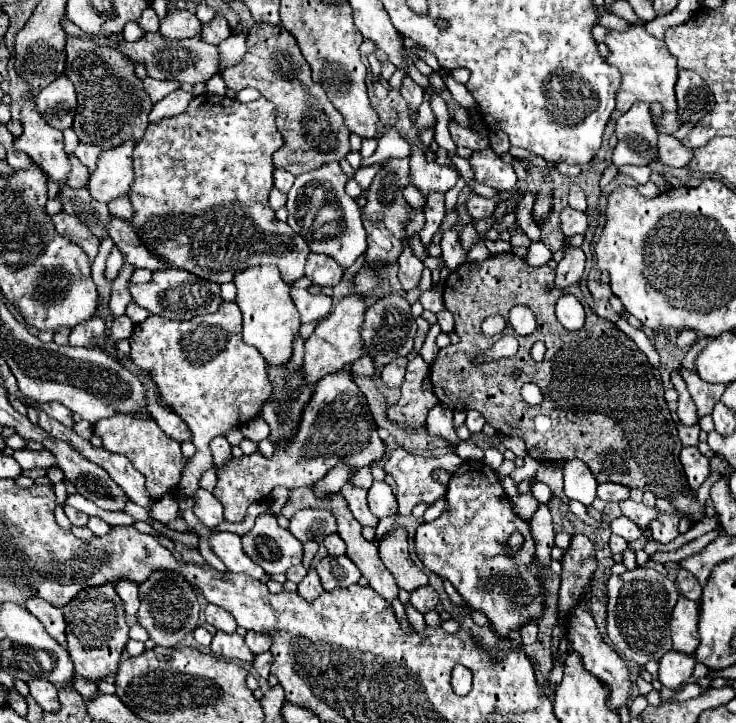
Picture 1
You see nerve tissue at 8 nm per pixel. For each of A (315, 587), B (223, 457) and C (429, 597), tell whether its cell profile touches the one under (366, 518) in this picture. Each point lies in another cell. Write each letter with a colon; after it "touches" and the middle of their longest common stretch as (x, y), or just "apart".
A: apart
B: apart
C: apart

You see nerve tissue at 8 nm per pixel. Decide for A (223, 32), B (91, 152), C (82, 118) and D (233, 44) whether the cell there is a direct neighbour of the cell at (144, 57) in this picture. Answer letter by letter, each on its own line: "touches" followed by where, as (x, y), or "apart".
A: touches (207, 42)
B: apart
C: touches (124, 55)
D: touches (218, 58)

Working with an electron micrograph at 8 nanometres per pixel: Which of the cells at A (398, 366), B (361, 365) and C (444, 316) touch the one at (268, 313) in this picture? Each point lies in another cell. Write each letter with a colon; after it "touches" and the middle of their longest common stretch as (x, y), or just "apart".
A: apart
B: apart
C: apart

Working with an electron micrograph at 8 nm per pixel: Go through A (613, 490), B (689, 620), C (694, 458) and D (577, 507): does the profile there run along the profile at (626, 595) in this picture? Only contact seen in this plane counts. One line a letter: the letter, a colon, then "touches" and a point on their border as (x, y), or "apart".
A: apart
B: touches (670, 621)
C: apart
D: apart

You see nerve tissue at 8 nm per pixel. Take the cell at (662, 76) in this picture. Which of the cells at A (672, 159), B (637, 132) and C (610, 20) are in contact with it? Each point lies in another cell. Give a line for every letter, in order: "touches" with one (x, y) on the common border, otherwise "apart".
A: touches (666, 133)
B: touches (632, 105)
C: touches (622, 31)

